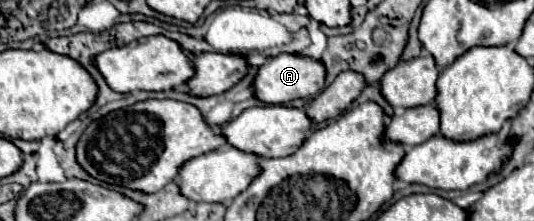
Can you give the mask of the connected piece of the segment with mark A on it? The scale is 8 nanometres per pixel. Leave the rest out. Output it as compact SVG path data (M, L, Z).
M280 53L276 57L270 57L256 73L256 77L252 79L252 87L254 87L254 95L266 103L266 105L282 105L288 103L292 99L300 99L300 97L314 97L316 93L320 93L324 89L324 79L326 79L326 69L320 61L312 61L300 55L288 55L288 53Z

